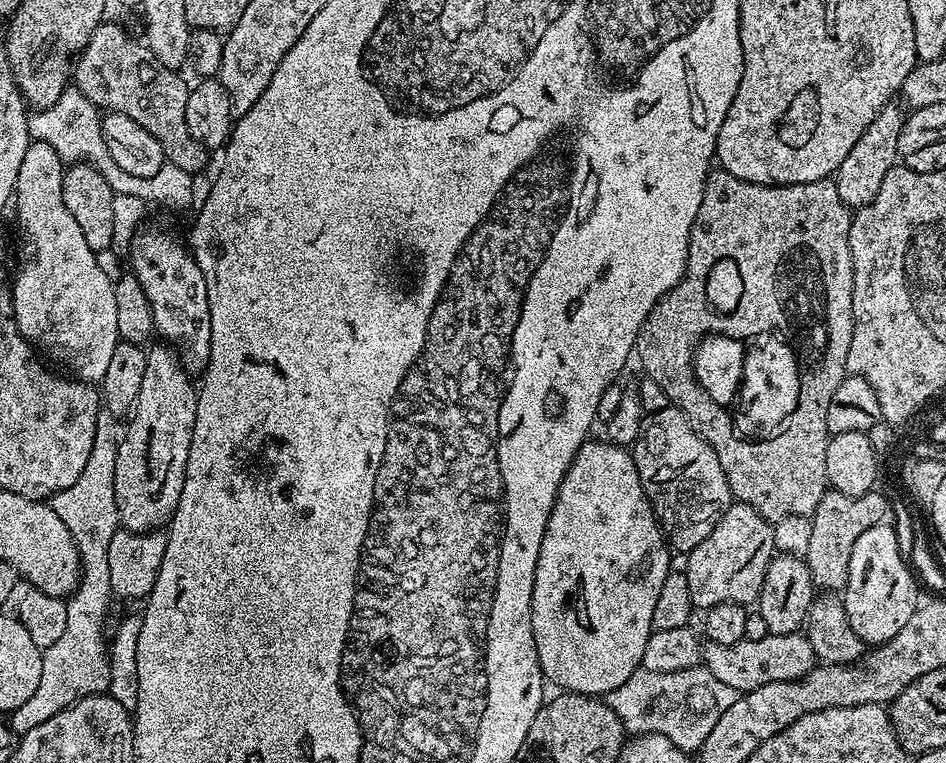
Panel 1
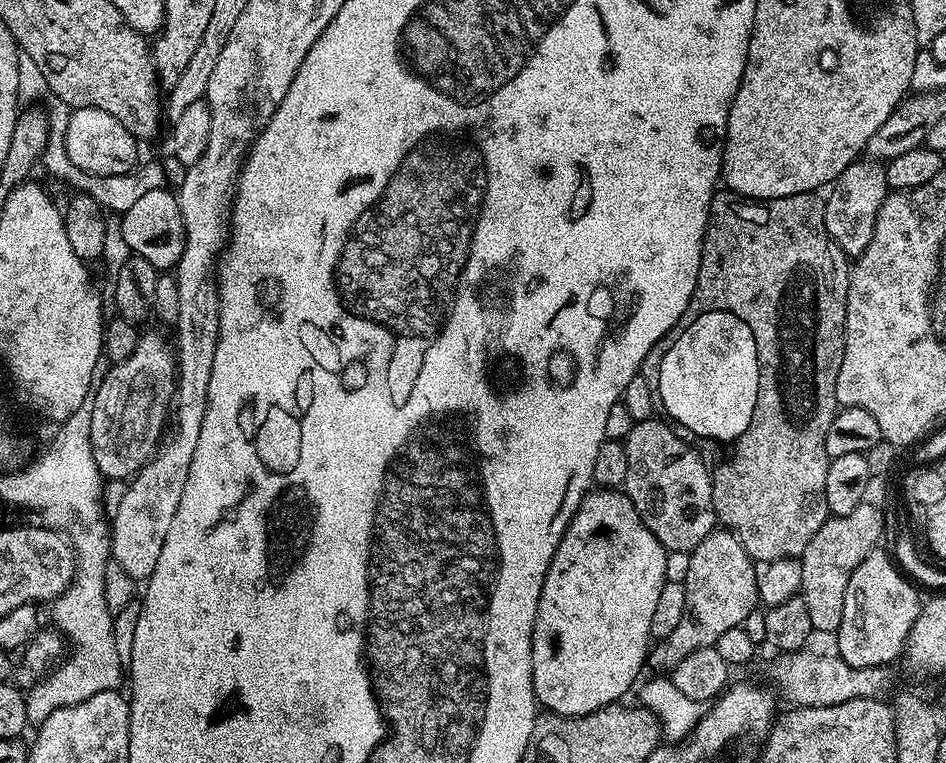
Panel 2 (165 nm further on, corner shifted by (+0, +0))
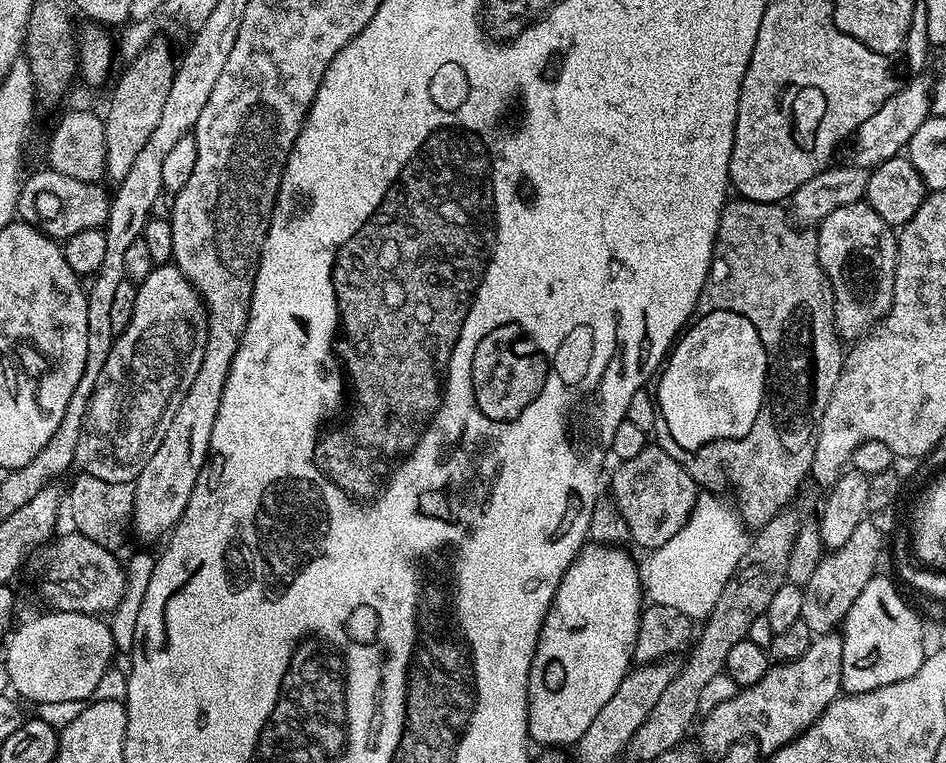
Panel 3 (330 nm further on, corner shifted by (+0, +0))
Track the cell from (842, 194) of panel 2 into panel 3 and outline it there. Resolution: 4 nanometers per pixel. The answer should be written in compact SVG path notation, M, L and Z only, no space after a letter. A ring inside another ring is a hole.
M867 202L859 204L847 204L846 206L838 206L838 210L834 210L834 214L826 214L826 218L820 221L818 227L815 229L816 233L816 257L824 276L828 279L828 286L832 293L832 316L836 320L836 331L844 342L855 342L861 336L865 336L873 326L876 325L881 318L888 315L890 310L890 302L894 296L894 270L896 269L896 241L898 239L897 233L890 230L889 225L882 222L882 218L878 218L878 214L874 214L874 210Z

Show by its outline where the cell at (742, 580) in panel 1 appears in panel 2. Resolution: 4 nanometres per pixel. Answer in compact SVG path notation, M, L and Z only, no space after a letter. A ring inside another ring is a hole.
M725 528L713 529L688 555L687 572L682 581L685 593L685 605L683 606L682 619L673 629L672 633L657 639L651 645L646 661L653 673L668 674L678 666L688 654L692 654L702 647L716 645L718 637L727 630L741 627L748 614L755 611L759 603L759 592L757 590L758 568L755 561L745 552L745 548L738 542L735 535Z

